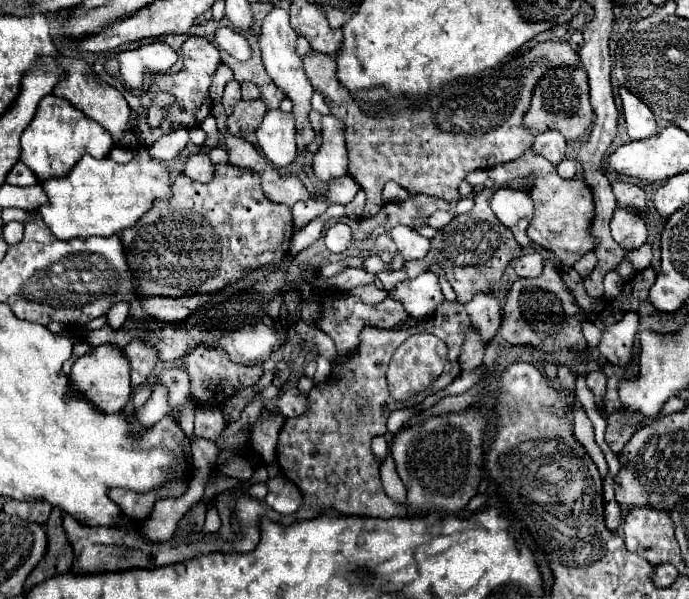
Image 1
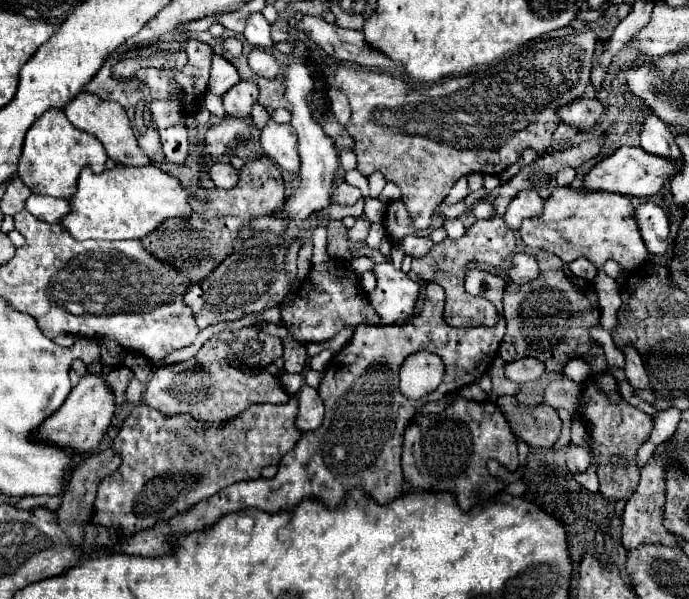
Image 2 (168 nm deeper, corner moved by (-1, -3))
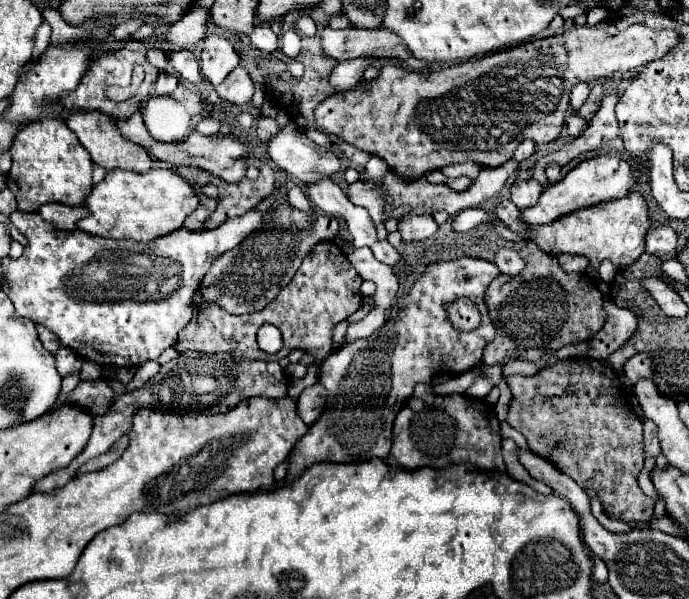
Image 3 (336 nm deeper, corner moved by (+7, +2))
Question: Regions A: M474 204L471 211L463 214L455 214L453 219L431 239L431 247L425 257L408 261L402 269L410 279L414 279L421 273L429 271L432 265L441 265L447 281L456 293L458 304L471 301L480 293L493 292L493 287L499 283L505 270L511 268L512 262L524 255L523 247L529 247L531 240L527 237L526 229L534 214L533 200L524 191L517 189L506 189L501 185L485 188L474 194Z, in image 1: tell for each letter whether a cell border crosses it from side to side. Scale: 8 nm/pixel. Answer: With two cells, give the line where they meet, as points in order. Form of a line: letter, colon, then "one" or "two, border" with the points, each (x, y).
A: two, border (501, 187), (492, 193), (488, 205), (494, 215), (512, 232), (521, 248)

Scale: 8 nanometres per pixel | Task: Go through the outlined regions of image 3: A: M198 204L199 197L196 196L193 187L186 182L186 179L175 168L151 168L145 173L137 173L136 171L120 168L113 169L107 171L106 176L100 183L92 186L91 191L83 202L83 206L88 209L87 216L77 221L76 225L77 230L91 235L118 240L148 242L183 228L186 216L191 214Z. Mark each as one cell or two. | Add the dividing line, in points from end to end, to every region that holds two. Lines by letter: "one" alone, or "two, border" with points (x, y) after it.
A: one

